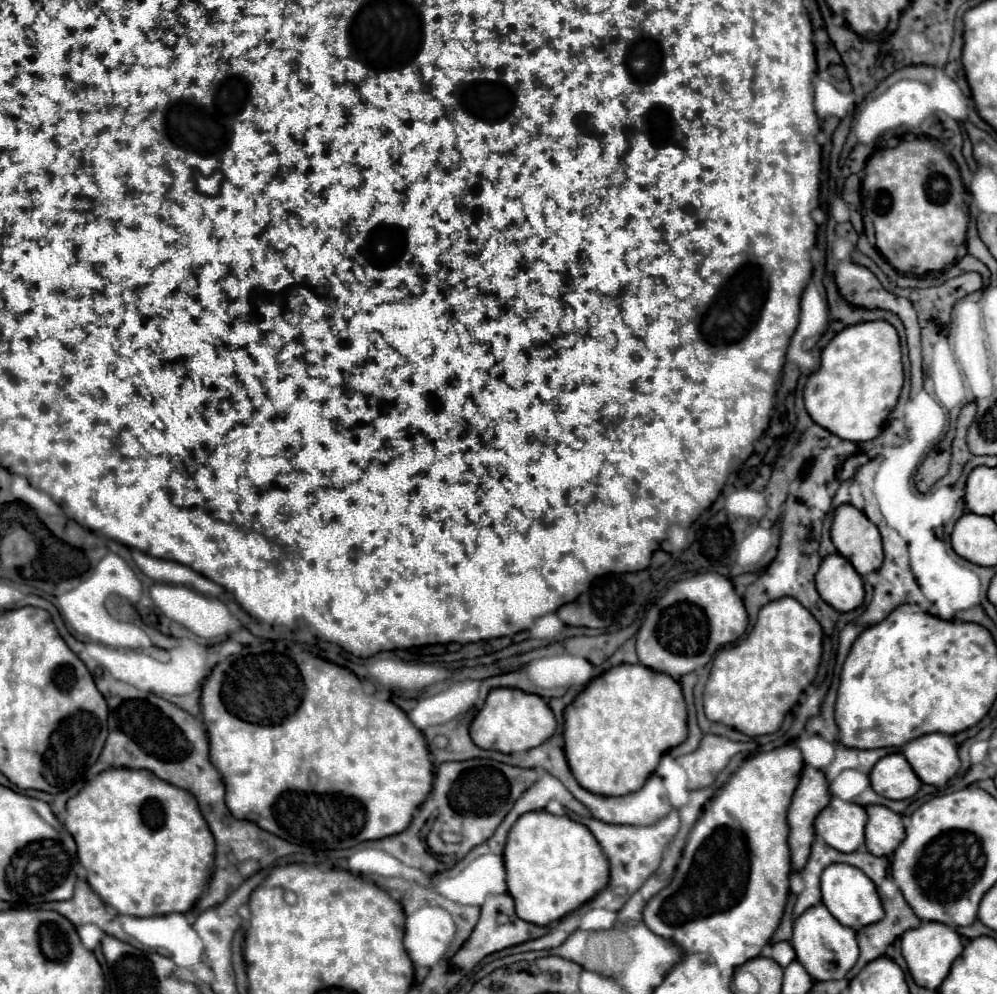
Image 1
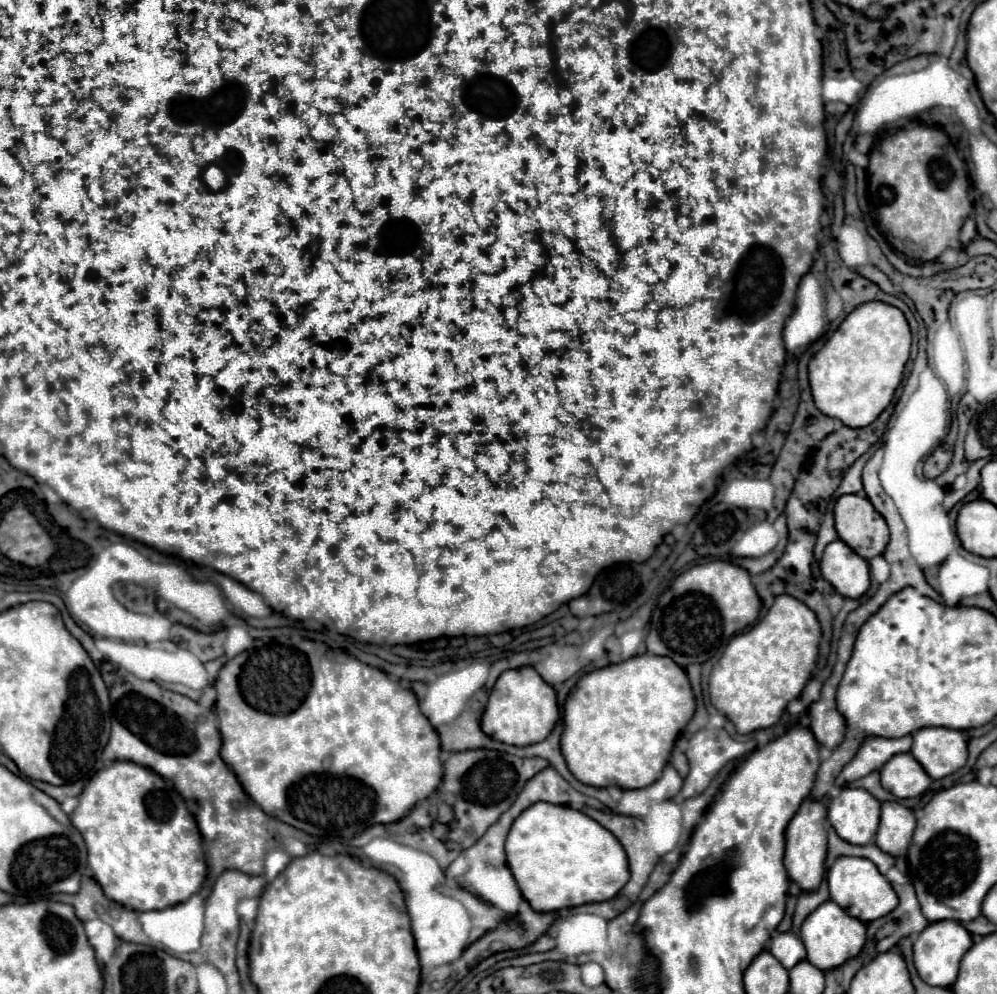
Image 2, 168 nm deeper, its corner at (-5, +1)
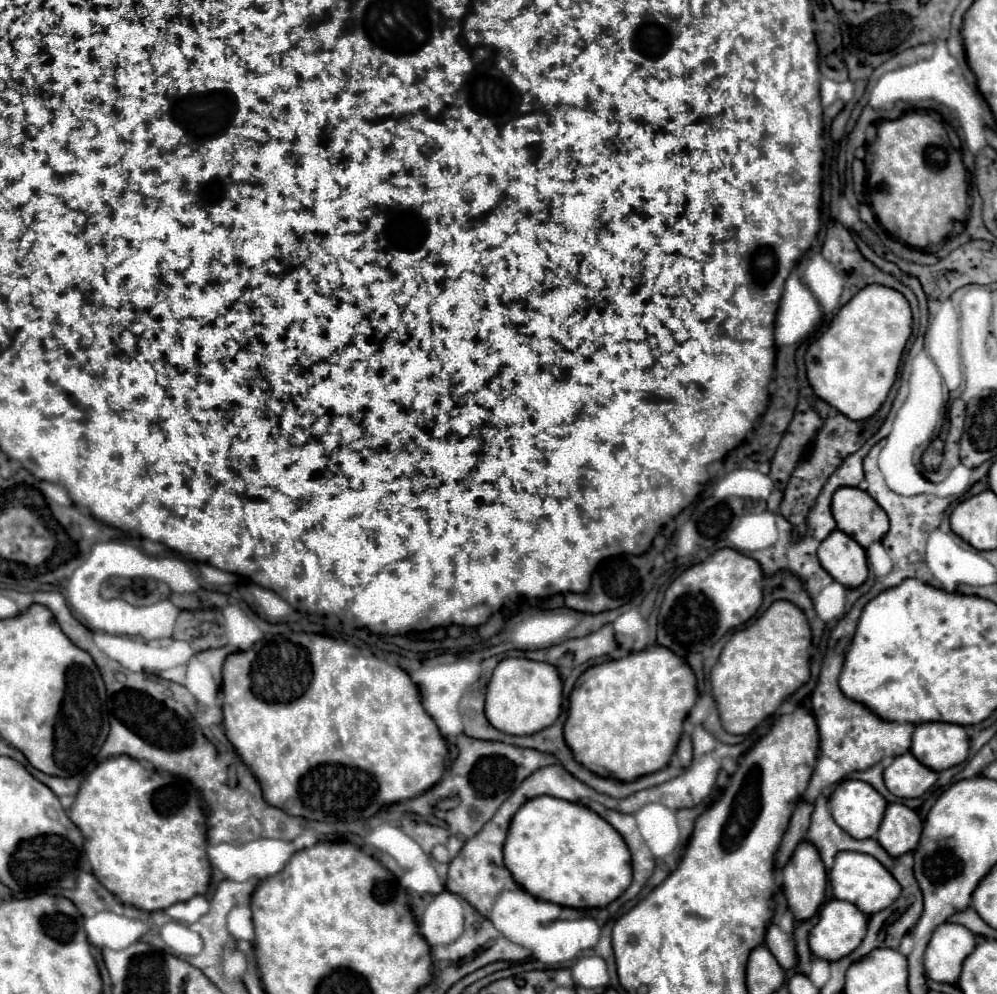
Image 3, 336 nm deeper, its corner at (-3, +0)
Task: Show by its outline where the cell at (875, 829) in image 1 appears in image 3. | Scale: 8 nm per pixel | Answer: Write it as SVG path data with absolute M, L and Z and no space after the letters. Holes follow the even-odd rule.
M891 803L887 805L885 817L875 839L891 857L901 857L903 853L909 853L917 847L921 829L923 821L913 809L901 803Z

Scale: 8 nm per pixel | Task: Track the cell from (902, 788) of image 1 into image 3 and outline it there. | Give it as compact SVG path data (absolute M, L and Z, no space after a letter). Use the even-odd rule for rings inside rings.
M903 753L885 767L883 779L895 797L921 797L937 781L937 773L925 769L911 753Z

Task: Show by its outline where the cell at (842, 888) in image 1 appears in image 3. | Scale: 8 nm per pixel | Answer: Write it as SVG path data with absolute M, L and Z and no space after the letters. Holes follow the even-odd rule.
M845 851L837 853L835 865L829 873L829 881L835 899L853 903L865 915L873 915L887 909L901 895L901 887L893 879L893 875L879 861L873 861L873 857L865 853L845 853Z

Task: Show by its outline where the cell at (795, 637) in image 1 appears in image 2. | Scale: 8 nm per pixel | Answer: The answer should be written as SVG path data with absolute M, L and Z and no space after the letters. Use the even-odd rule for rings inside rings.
M777 596L765 618L727 644L709 678L711 704L725 714L739 734L773 726L785 706L805 688L817 662L821 626L813 610L793 596Z

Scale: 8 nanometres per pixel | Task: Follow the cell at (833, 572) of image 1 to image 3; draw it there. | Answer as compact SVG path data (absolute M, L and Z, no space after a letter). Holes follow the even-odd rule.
M835 529L819 545L821 567L843 587L855 589L867 579L867 561L865 549L853 541L853 537Z

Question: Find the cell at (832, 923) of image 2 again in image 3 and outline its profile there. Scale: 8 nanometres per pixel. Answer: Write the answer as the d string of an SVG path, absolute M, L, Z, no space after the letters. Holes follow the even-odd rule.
M831 899L829 903L825 903L821 907L819 921L809 931L809 949L819 959L839 961L841 957L847 957L849 953L853 953L853 949L857 949L857 945L861 945L865 931L867 931L867 917L855 905L849 905L849 901Z

